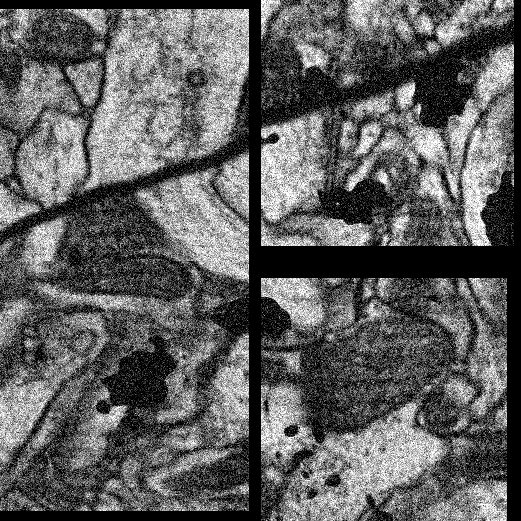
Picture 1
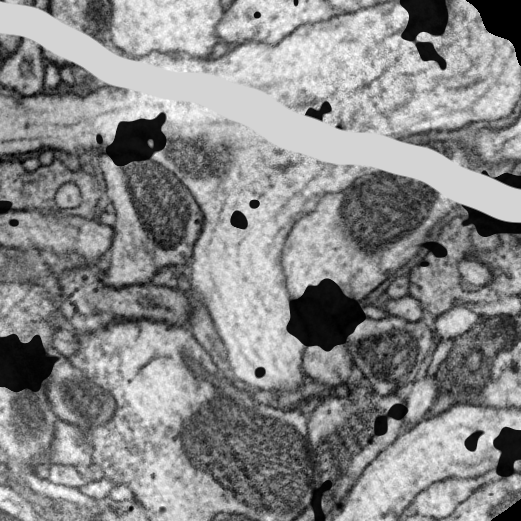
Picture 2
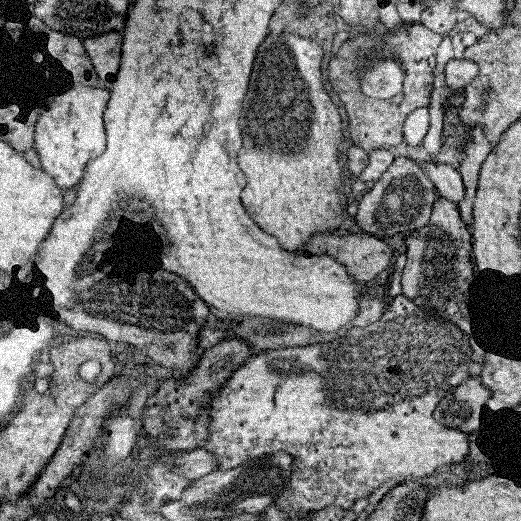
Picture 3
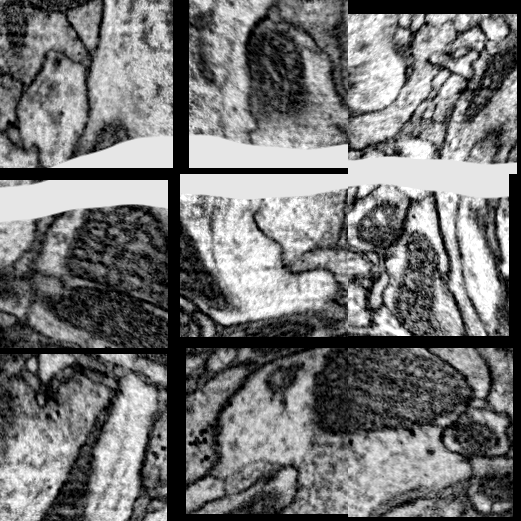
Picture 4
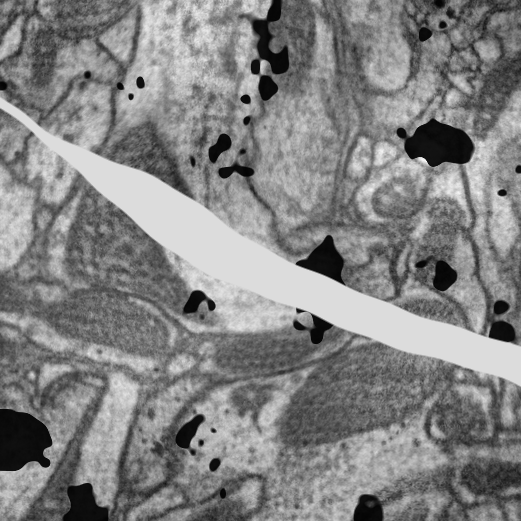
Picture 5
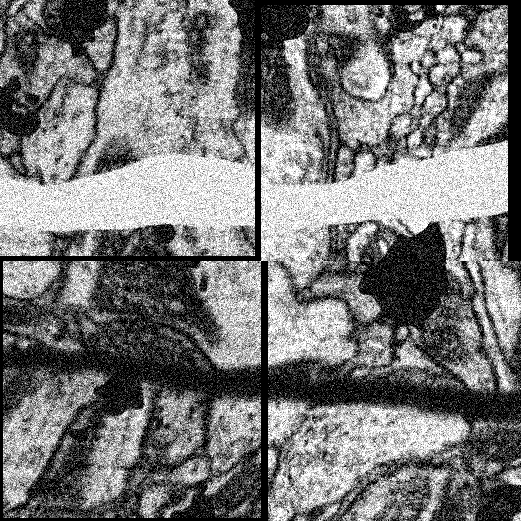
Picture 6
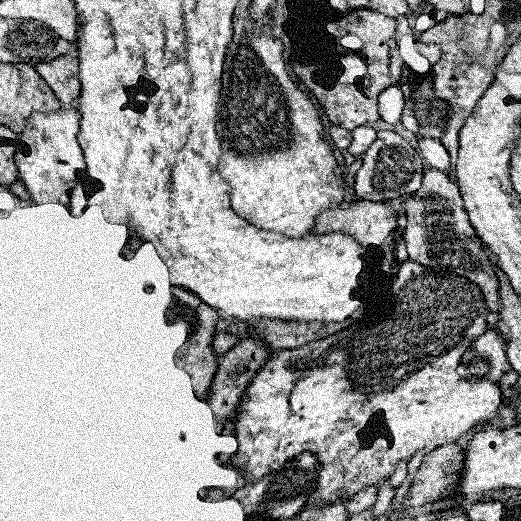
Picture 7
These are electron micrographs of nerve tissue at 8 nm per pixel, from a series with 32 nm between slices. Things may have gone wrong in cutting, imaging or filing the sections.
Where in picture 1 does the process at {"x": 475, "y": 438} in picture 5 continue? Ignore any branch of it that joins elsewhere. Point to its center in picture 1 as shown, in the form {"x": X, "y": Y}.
{"x": 447, "y": 410}

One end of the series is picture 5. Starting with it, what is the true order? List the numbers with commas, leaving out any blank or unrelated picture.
5, 4, 6, 1, 3, 7, 2

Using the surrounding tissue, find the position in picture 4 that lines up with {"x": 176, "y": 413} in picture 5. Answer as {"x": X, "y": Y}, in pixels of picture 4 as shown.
{"x": 214, "y": 407}

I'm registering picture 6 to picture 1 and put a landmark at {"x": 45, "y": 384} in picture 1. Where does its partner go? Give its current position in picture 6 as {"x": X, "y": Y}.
{"x": 66, "y": 402}

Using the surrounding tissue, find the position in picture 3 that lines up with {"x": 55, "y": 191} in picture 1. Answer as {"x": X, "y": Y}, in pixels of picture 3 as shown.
{"x": 71, "y": 165}

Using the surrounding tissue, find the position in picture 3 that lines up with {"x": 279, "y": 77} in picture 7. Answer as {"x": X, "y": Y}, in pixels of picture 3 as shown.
{"x": 311, "y": 84}

